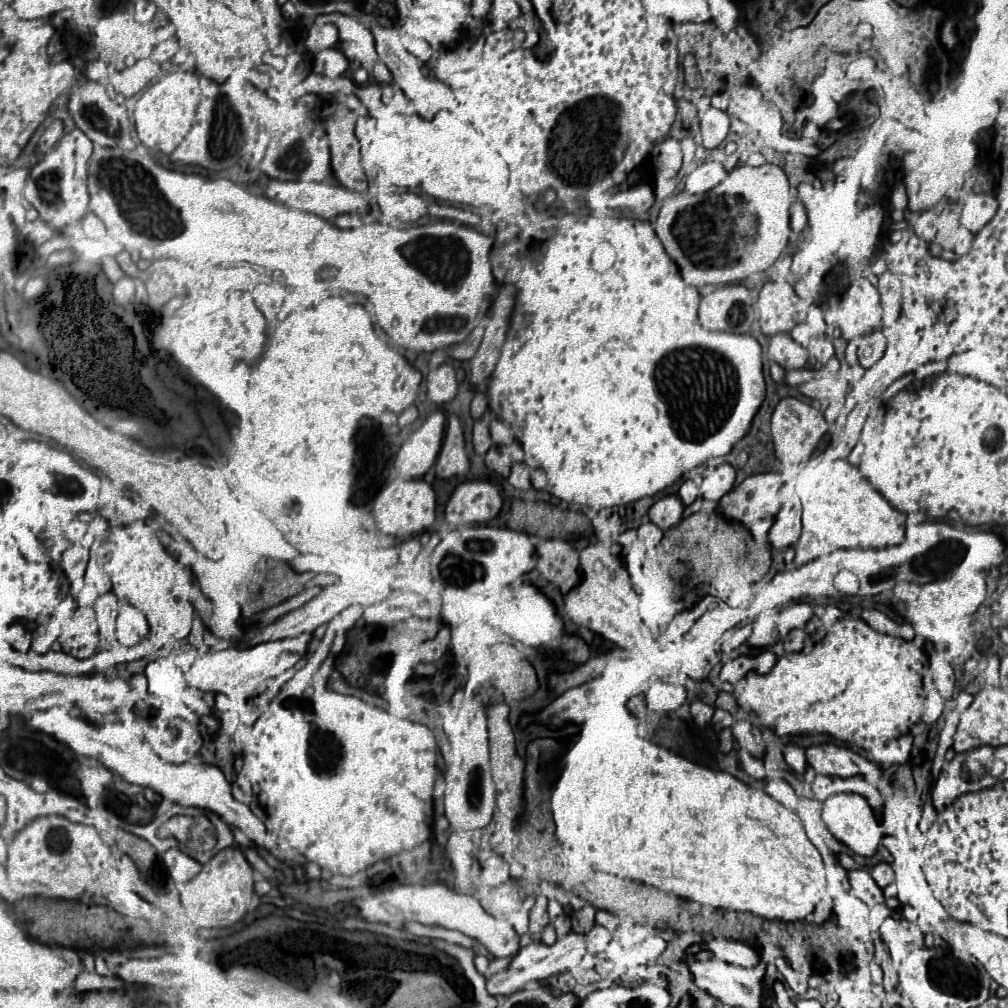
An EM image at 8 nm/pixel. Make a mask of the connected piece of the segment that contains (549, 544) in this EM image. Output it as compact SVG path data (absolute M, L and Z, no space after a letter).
M540 540L536 542L536 568L540 574L558 584L562 594L568 594L582 580L580 556L564 540Z

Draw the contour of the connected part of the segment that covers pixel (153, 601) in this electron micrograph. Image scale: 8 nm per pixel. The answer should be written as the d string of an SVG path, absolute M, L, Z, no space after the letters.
M134 522L124 528L112 528L110 542L112 544L104 560L104 570L112 578L112 590L118 600L124 600L138 608L146 616L150 626L150 632L144 640L146 654L142 656L152 656L164 644L186 638L192 628L194 606L188 594L176 588L176 560L166 552L162 544L156 542L144 522Z

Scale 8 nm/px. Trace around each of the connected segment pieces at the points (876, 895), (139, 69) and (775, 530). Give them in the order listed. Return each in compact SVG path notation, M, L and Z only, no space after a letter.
M854 870L854 872L850 872L850 882L852 882L852 888L858 894L858 898L864 904L868 904L870 908L876 906L876 904L884 904L884 892L872 880L870 872L866 872L866 870Z
M140 60L132 68L126 68L120 74L112 76L112 86L118 94L130 98L144 90L158 76L158 72L160 72L158 64L154 64L152 60Z
M794 494L784 502L782 510L778 512L776 522L768 534L768 540L776 550L784 550L796 544L800 532L802 532L802 504L800 498Z

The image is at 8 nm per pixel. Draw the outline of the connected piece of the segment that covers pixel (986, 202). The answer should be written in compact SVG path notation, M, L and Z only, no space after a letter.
M974 194L964 202L962 208L962 222L964 228L972 232L972 236L976 236L984 224L988 224L988 220L994 218L998 210L998 202L994 196L990 194Z

